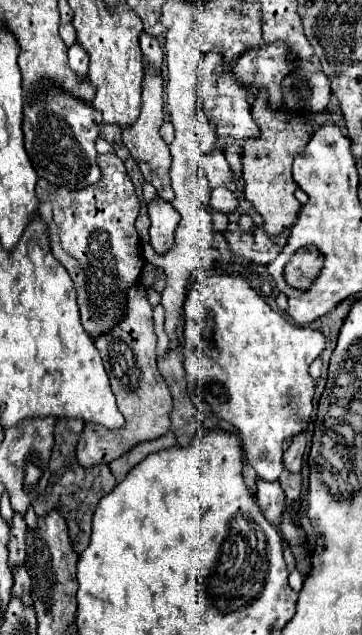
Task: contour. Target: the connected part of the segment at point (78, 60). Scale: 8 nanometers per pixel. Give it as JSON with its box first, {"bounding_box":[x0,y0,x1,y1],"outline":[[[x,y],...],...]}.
{"bounding_box":[68,45,90,75],"outline":[[[72,45],[70,49],[68,49],[68,61],[70,61],[70,69],[74,71],[74,73],[78,73],[78,75],[86,75],[88,73],[88,63],[90,63],[90,59],[88,59],[88,53],[84,51],[84,47],[82,45]]]}

